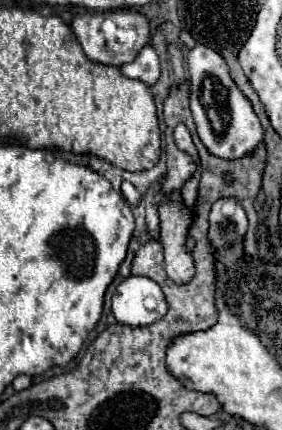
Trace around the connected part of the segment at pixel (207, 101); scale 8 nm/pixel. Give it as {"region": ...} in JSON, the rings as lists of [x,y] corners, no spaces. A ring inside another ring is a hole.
{"region":[[[196,45],[188,53],[190,71],[190,109],[194,115],[196,131],[206,149],[222,159],[238,159],[252,153],[264,141],[264,129],[256,117],[250,99],[232,81],[226,61],[210,47]]]}

